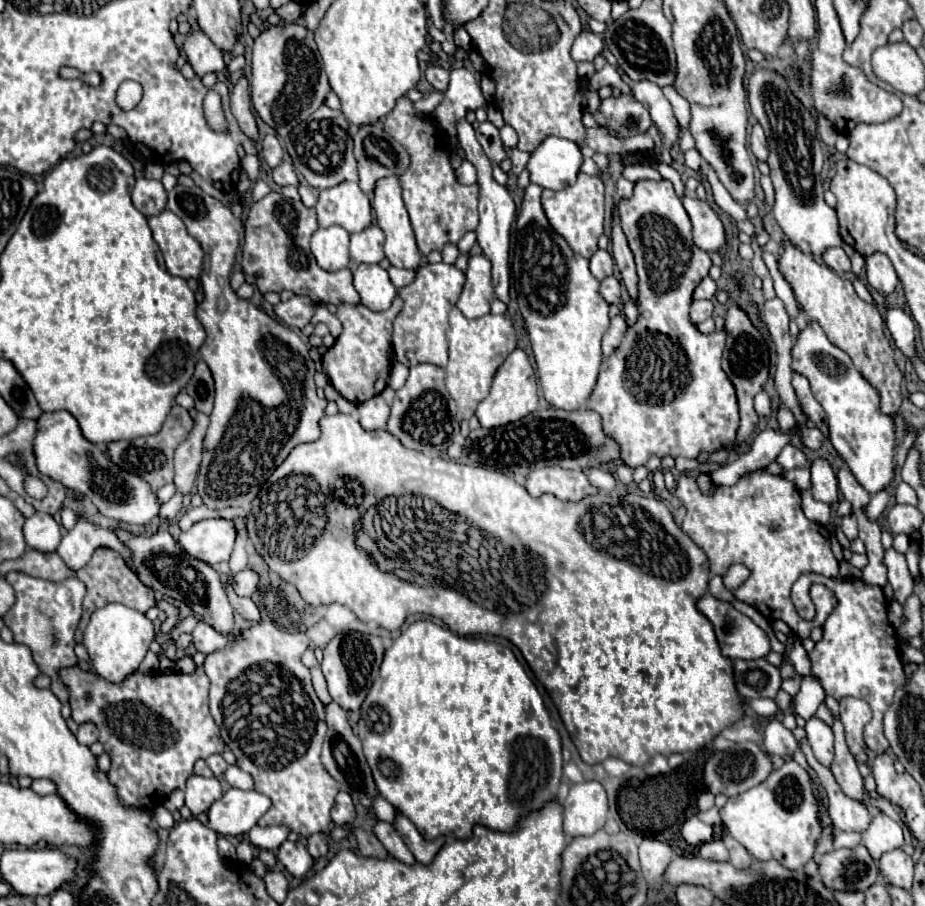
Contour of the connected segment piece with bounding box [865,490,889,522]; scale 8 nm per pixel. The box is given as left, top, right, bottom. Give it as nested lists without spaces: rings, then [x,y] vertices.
[[[885,490],[873,494],[873,496],[871,496],[871,502],[869,502],[867,510],[865,510],[865,512],[867,512],[867,518],[869,518],[871,522],[879,520],[881,514],[883,514],[883,510],[885,510],[885,506],[887,506],[887,502],[889,502],[889,494],[887,494]]]

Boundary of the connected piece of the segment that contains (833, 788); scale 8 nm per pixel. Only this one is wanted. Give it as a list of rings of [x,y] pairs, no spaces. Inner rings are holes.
[[[805,738],[799,742],[799,746],[801,746],[801,752],[807,758],[807,764],[815,770],[817,778],[821,780],[823,788],[827,790],[829,816],[833,818],[835,828],[845,830],[845,832],[865,832],[869,822],[871,822],[871,812],[861,802],[857,802],[857,800],[843,794],[843,790],[835,782],[831,770],[817,762],[817,758],[813,756],[811,746],[809,746],[809,742]]]

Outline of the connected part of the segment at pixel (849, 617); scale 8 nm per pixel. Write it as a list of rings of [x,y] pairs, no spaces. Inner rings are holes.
[[[801,574],[793,584],[791,600],[801,618],[813,620],[813,604],[809,598],[811,584],[825,584],[837,596],[837,608],[827,618],[823,626],[823,640],[815,644],[809,654],[811,660],[811,676],[823,686],[825,694],[841,700],[845,696],[861,698],[869,704],[873,716],[863,730],[863,740],[869,750],[881,754],[889,748],[889,742],[883,734],[883,716],[893,702],[893,694],[901,688],[907,678],[903,672],[903,662],[899,658],[899,640],[895,628],[887,620],[887,600],[883,596],[881,586],[865,584],[863,580],[839,580],[839,578],[823,578],[821,574]]]

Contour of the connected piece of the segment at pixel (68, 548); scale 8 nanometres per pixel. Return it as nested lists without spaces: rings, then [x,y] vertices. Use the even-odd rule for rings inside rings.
[[[79,514],[81,520],[75,524],[73,530],[69,530],[59,548],[57,554],[63,558],[63,562],[73,570],[81,570],[93,556],[93,552],[101,546],[107,546],[118,552],[129,566],[132,566],[132,552],[128,546],[120,542],[113,532],[99,528],[97,524],[89,522],[83,514]]]

